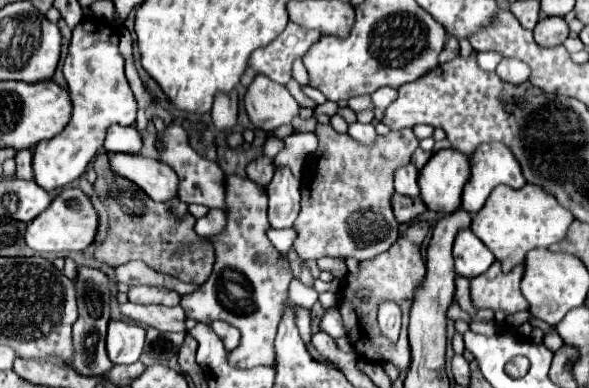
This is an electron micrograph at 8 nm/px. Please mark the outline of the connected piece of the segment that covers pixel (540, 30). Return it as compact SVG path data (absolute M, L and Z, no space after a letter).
M545 17L537 23L533 33L535 33L535 39L537 39L539 45L555 47L555 45L561 45L567 39L569 25L563 17Z

